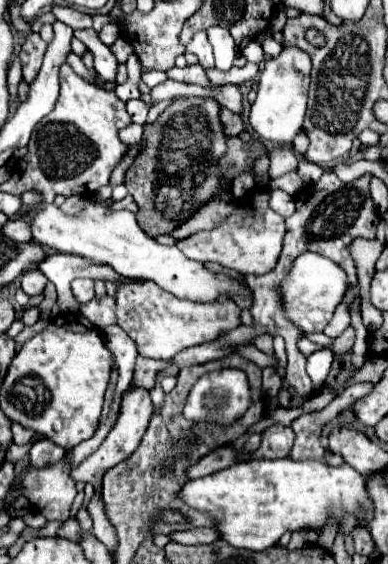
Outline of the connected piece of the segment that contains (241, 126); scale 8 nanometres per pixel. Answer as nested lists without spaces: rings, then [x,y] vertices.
[[[221,107],[221,125],[223,125],[223,133],[225,135],[239,135],[239,133],[243,133],[247,129],[243,119],[239,115],[231,113],[225,107]]]

